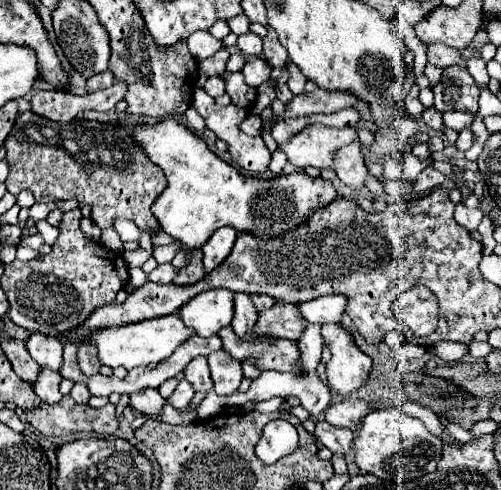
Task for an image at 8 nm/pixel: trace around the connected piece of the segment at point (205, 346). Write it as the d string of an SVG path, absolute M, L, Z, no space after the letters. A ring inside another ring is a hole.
M219 335L215 337L191 337L191 341L185 341L183 345L177 347L177 351L159 363L137 367L133 371L127 373L125 379L112 376L104 376L99 373L97 379L97 388L89 388L92 396L106 396L112 393L129 394L143 391L147 387L155 387L157 389L164 381L169 378L175 377L176 374L185 369L185 365L197 357L197 355L209 355L215 349L221 347Z

